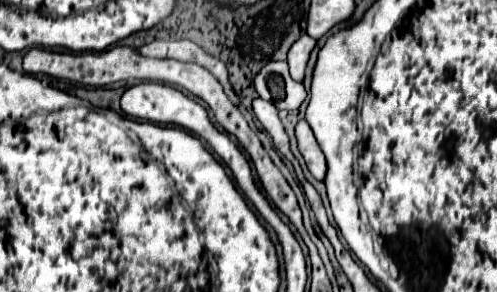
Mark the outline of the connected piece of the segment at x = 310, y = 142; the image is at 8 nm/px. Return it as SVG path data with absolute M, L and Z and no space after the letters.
M301 120L295 128L297 132L297 142L299 142L299 150L305 158L305 164L309 168L309 172L313 174L313 178L317 180L325 180L325 174L327 174L327 160L325 160L325 154L323 150L319 148L315 136L313 136L313 130L309 128L309 124L305 120Z

